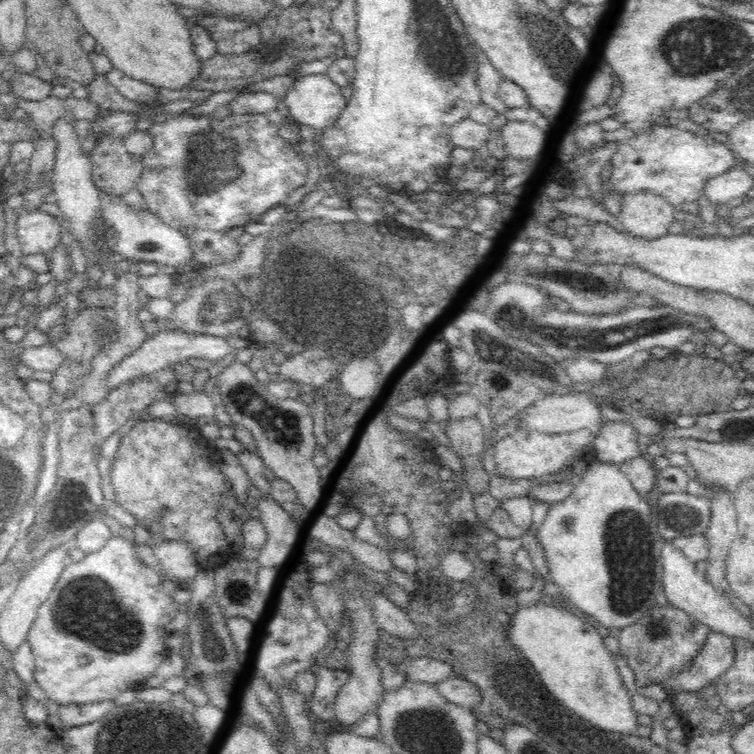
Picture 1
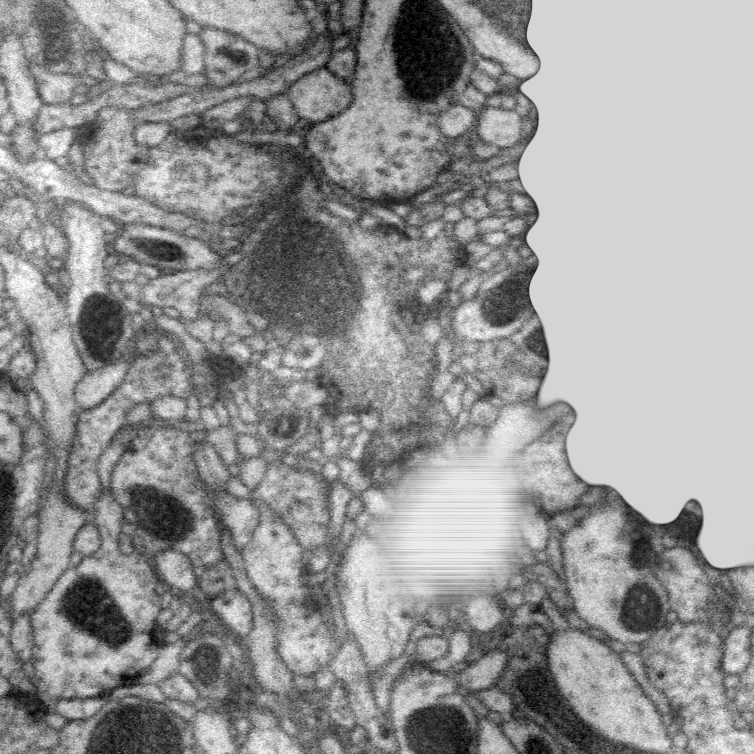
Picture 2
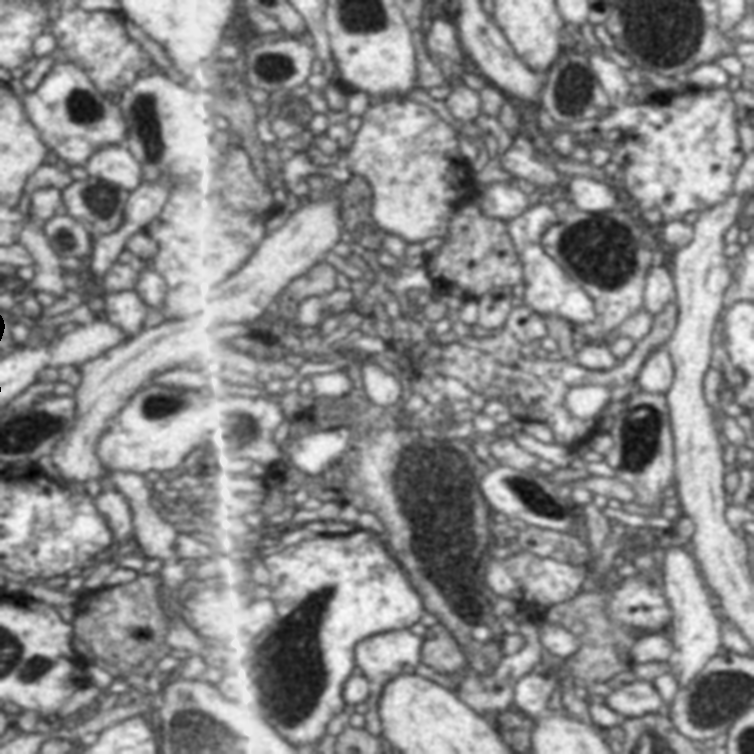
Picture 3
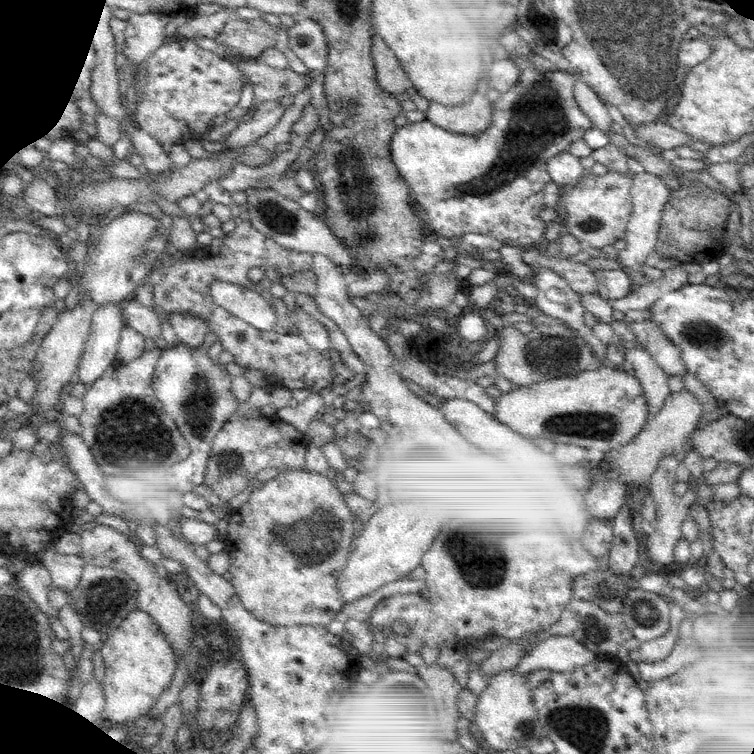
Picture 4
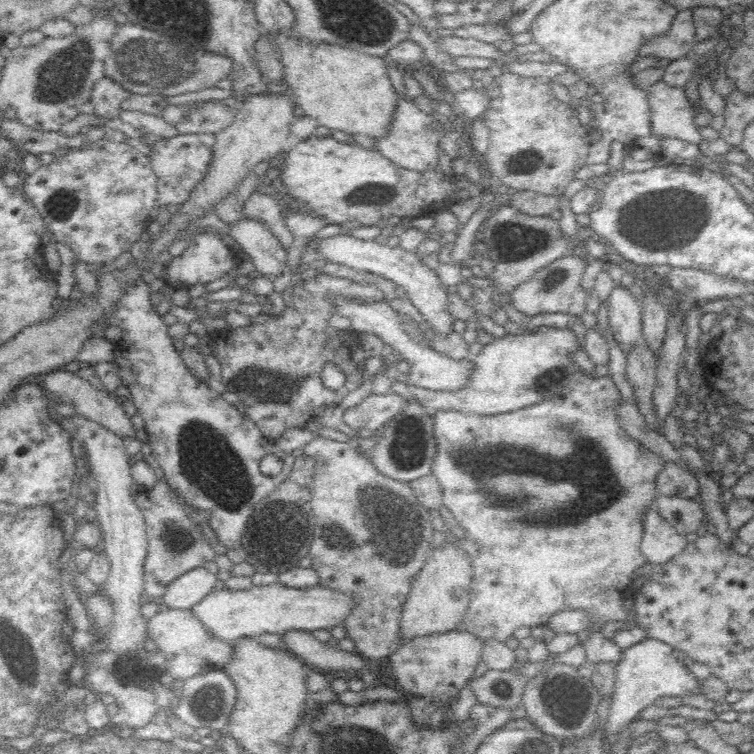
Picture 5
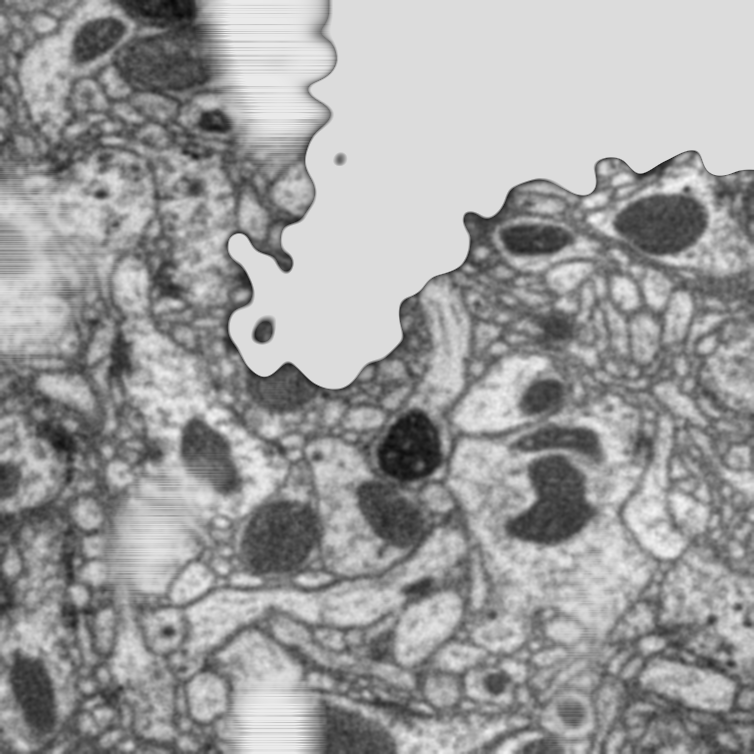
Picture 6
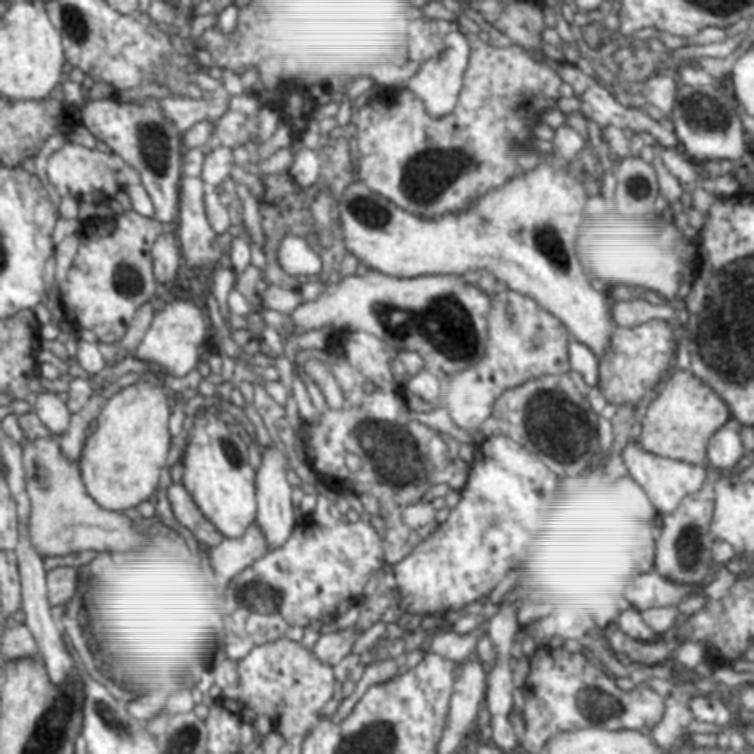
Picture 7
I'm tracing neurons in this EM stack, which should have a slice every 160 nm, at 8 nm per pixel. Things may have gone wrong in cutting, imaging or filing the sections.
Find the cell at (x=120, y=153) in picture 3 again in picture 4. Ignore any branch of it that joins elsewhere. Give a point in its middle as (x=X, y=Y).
(x=557, y=654)

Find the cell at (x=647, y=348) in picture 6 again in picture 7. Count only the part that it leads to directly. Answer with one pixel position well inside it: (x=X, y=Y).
(x=232, y=128)

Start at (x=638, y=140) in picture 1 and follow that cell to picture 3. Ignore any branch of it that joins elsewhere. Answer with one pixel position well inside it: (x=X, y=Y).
(x=39, y=528)

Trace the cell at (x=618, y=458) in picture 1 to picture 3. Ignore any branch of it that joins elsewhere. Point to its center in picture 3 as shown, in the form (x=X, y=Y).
(x=126, y=310)

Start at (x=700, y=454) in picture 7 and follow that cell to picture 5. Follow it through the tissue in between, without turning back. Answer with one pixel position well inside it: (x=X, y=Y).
(x=270, y=685)

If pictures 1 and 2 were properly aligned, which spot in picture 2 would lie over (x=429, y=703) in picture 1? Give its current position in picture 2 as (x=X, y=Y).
(x=441, y=710)

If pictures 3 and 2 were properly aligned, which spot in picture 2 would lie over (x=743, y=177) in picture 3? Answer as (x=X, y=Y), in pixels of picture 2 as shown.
(x=38, y=613)

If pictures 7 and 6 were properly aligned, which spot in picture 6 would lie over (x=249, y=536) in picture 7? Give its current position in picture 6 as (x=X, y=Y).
(x=259, y=211)

